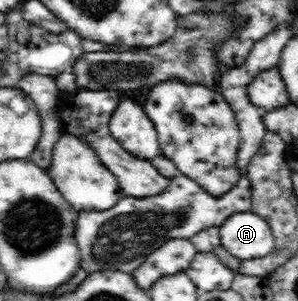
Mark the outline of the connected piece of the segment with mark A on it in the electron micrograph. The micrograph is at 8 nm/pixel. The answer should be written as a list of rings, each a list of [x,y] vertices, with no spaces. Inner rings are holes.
[[[232,214],[219,226],[221,246],[242,261],[271,255],[276,250],[276,238],[268,222],[258,214]]]

